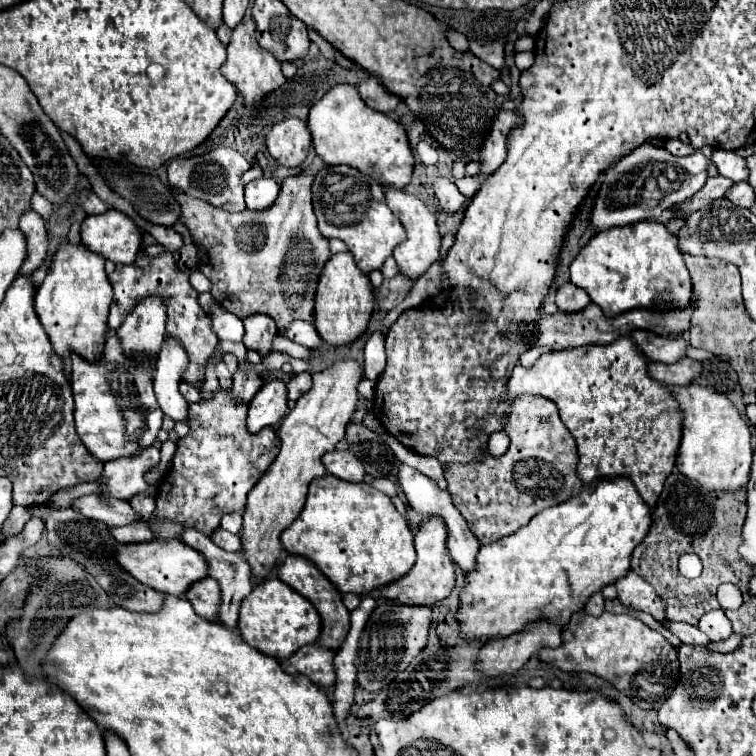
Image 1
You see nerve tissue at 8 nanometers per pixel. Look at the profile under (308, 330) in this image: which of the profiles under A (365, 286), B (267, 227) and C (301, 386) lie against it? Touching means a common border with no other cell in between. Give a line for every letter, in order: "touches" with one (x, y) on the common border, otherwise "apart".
A: touches (317, 332)
B: touches (297, 321)
C: apart

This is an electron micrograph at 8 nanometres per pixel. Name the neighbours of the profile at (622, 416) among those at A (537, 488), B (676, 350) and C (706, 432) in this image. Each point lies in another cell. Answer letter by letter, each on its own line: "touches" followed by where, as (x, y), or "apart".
A: touches (564, 424)
B: touches (638, 348)
C: touches (680, 423)

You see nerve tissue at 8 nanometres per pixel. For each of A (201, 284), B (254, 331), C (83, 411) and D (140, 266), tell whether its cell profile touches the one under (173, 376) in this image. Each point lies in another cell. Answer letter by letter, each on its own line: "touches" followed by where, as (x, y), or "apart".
A: apart
B: apart
C: touches (154, 391)
D: touches (185, 353)

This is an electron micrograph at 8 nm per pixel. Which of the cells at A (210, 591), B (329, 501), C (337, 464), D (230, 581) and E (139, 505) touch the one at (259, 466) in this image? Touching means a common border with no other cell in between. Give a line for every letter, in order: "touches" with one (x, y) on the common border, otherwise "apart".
A: apart
B: apart
C: apart
D: touches (197, 529)
E: touches (155, 504)

